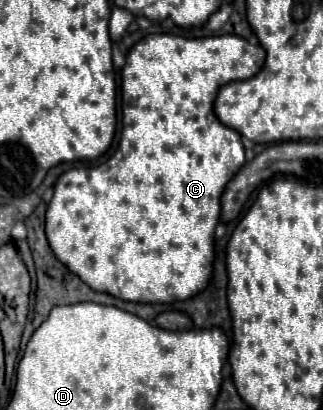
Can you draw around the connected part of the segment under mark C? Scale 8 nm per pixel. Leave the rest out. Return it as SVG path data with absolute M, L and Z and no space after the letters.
M149 35L129 51L127 63L121 71L123 135L117 151L97 167L79 167L79 169L65 171L57 179L53 199L47 207L45 233L47 233L49 245L57 255L57 259L65 263L71 273L79 275L79 279L83 279L83 283L87 283L95 291L103 291L123 301L135 301L135 303L167 303L171 299L183 301L205 289L207 279L213 273L213 259L215 259L213 239L215 239L215 227L221 215L221 193L225 191L225 185L231 181L231 177L245 165L245 149L241 143L241 135L235 129L219 123L217 115L213 113L213 101L223 85L231 81L251 79L253 75L257 75L265 63L265 57L267 53L263 47L255 47L237 35L219 35L219 37L205 37L205 39L185 39L177 35Z

